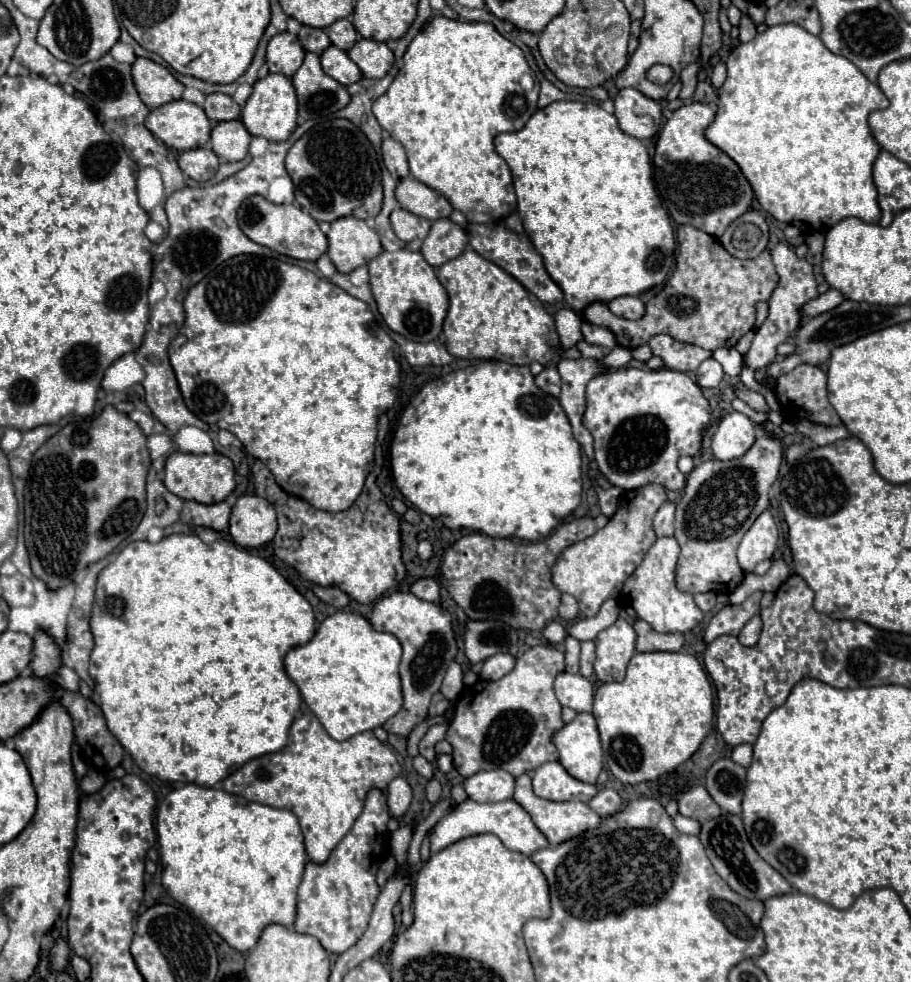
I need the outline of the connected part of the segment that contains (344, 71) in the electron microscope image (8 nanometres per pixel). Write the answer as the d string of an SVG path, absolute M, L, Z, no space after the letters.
M330 45L330 47L320 55L320 61L322 61L324 73L328 73L332 79L336 79L336 81L342 83L342 85L356 83L356 81L362 77L358 65L346 55L346 51L340 51L340 49L334 47L334 45Z

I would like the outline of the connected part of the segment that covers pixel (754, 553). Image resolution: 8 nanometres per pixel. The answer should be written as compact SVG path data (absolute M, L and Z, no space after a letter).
M764 511L746 531L744 539L738 545L738 563L744 569L744 573L754 571L754 567L760 561L770 559L776 549L776 541L778 541L776 523L770 511Z

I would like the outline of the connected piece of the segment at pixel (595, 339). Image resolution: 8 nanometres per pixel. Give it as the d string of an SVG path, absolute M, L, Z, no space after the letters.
M582 327L582 335L584 335L584 341L586 343L592 343L592 345L602 345L602 347L616 347L616 341L614 341L614 335L604 329L604 327Z

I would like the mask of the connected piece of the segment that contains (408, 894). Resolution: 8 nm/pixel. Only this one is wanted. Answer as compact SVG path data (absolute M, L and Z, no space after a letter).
M408 883L408 887L402 893L402 923L408 927L412 923L412 885Z

